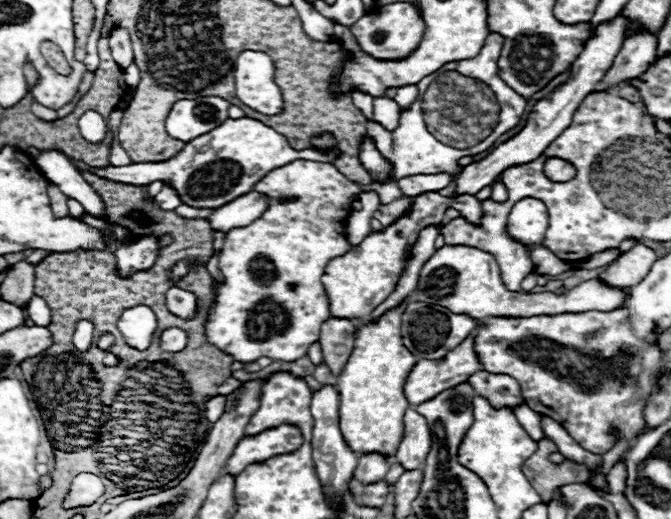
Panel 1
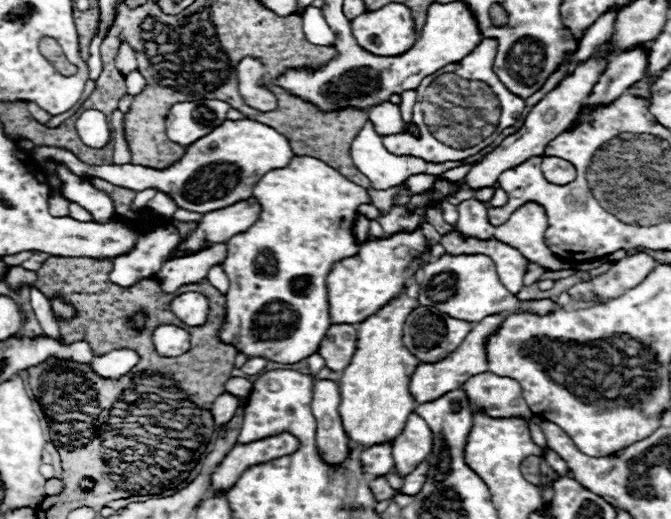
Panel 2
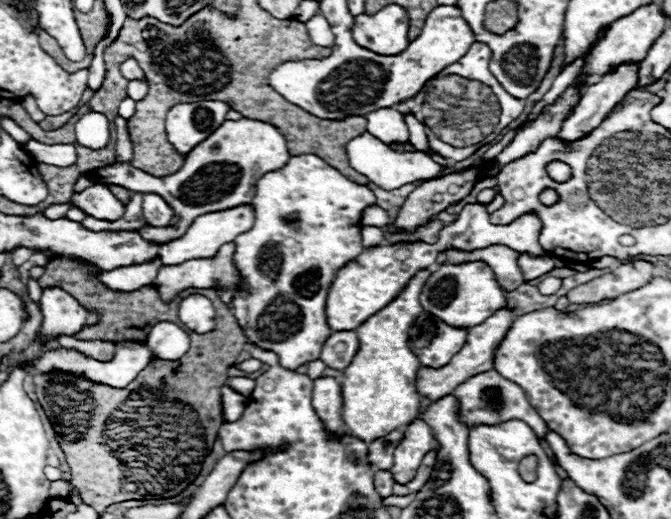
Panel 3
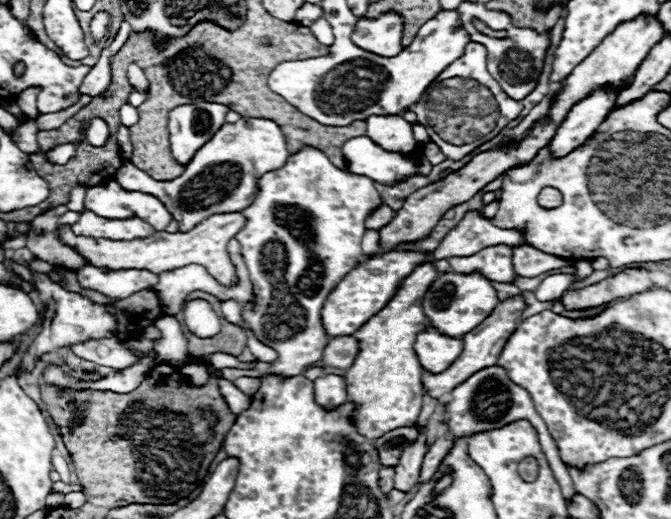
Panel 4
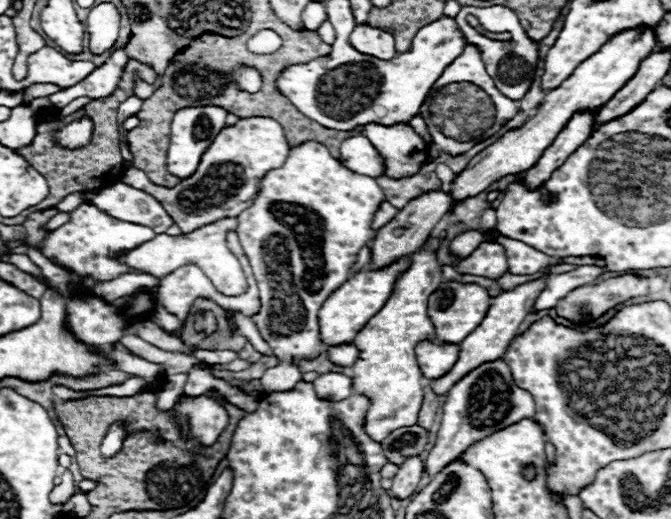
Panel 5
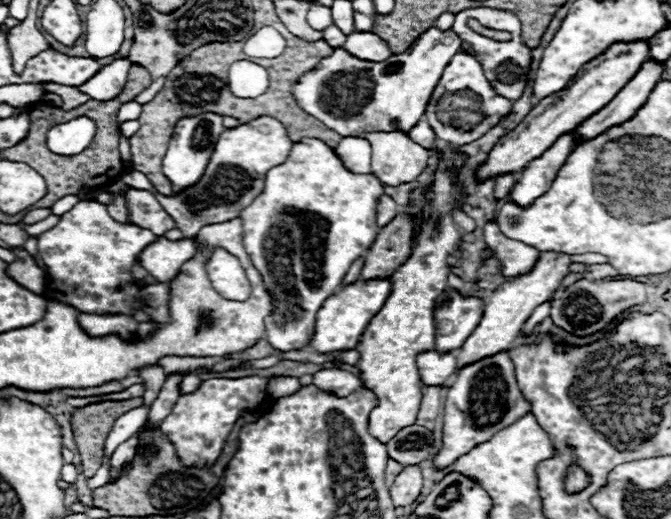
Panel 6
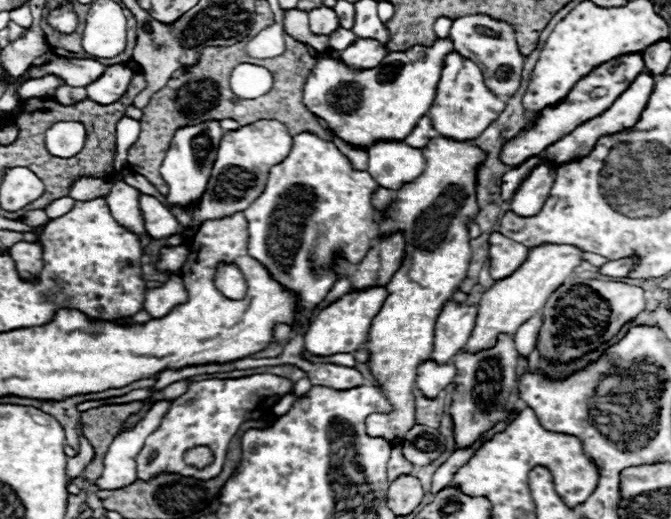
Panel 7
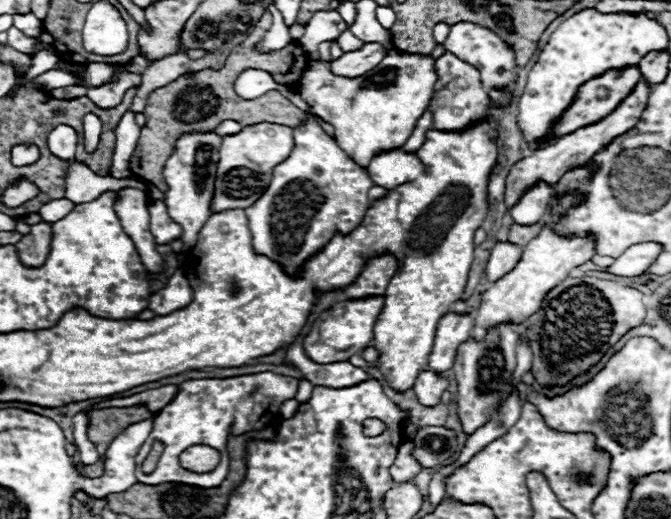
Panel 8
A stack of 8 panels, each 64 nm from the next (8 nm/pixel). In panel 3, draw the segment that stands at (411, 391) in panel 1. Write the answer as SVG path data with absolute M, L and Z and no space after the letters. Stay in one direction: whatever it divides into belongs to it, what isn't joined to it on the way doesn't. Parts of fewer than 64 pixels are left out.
M502 308L500 312L494 312L494 316L490 316L488 320L484 320L482 324L478 324L476 328L470 328L468 330L468 336L466 336L466 344L462 346L462 350L458 354L452 356L452 360L448 364L444 364L442 368L428 368L428 366L422 366L416 374L416 390L422 398L428 398L428 400L440 400L448 394L452 394L456 390L458 384L462 384L464 380L480 374L480 372L486 372L492 368L492 362L494 362L494 350L496 350L496 344L500 344L500 340L504 338L504 334L508 332L510 324L514 320L514 314L510 308Z

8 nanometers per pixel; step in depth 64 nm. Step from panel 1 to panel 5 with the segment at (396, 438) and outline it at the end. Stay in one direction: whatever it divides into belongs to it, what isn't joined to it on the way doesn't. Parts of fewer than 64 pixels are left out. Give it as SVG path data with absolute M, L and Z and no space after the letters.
M430 238L426 250L412 254L412 266L406 274L398 276L388 304L384 304L376 318L372 318L354 340L360 354L352 366L352 392L370 398L364 418L364 432L376 442L384 440L396 428L414 426L418 420L426 380L416 362L414 348L420 340L434 338L434 326L426 314L426 308L428 296L442 282L442 268L432 250L436 246L438 240Z

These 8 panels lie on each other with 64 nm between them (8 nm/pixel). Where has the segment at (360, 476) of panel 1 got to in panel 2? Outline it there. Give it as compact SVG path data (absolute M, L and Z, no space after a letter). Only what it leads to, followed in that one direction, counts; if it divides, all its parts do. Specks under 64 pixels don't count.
M382 444L382 446L372 446L360 454L362 460L362 470L370 478L384 476L394 468L392 460L392 444Z

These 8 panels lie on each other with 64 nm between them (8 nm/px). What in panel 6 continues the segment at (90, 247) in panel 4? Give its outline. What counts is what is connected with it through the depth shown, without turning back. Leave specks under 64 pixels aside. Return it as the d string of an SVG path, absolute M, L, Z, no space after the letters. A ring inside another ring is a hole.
M160 236L138 254L138 264L146 268L158 282L170 280L180 266L198 252L198 238L168 240ZM214 248L212 256L206 260L206 272L220 296L228 300L244 300L250 292L250 282L240 266L238 258L224 248Z

